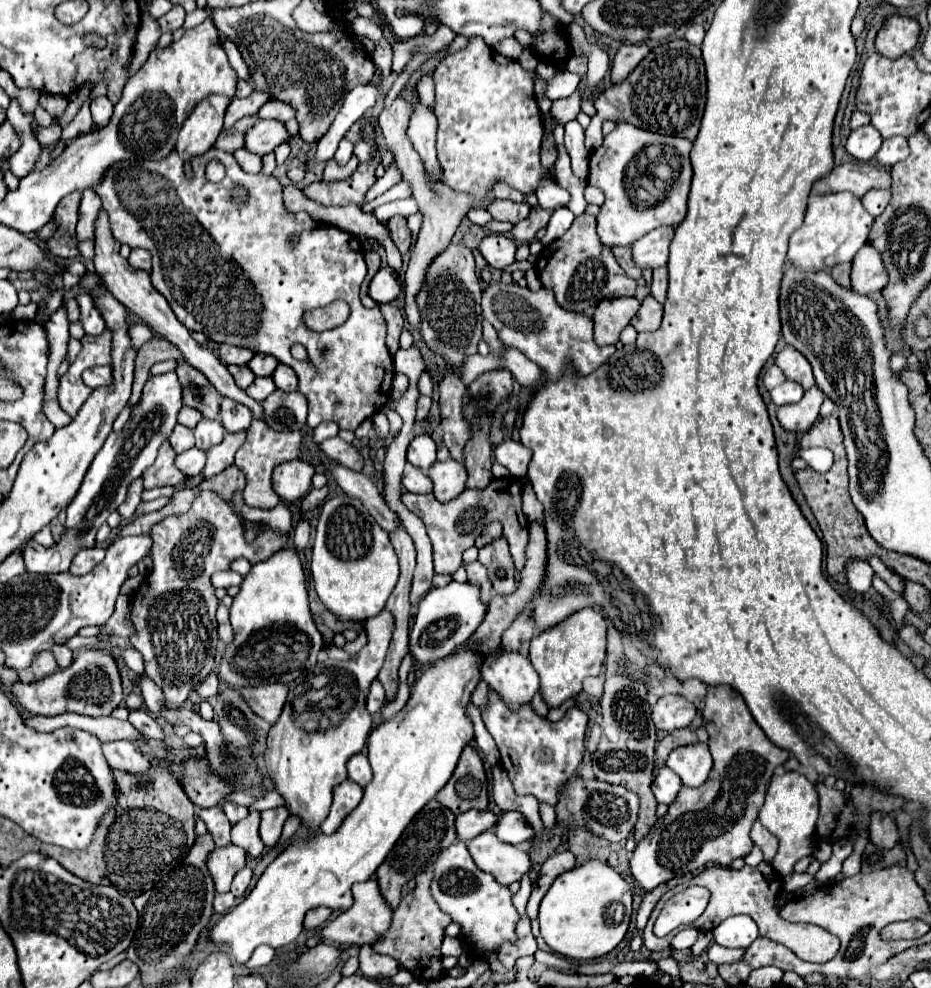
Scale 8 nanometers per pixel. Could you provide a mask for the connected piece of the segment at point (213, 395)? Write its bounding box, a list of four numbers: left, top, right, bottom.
[176,360,222,418]

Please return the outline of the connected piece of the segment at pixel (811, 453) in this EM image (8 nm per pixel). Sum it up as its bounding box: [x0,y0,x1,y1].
[800,448,832,472]

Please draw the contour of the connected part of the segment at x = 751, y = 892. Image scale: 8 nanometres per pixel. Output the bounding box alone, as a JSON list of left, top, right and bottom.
[642,866,840,962]

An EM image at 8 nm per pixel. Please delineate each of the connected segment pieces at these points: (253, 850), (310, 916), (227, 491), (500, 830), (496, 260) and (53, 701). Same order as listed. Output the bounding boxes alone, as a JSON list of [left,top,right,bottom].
[[232,812,264,858],[304,908,332,930],[200,466,246,502],[496,812,534,844],[478,234,516,270],[14,648,124,716]]

